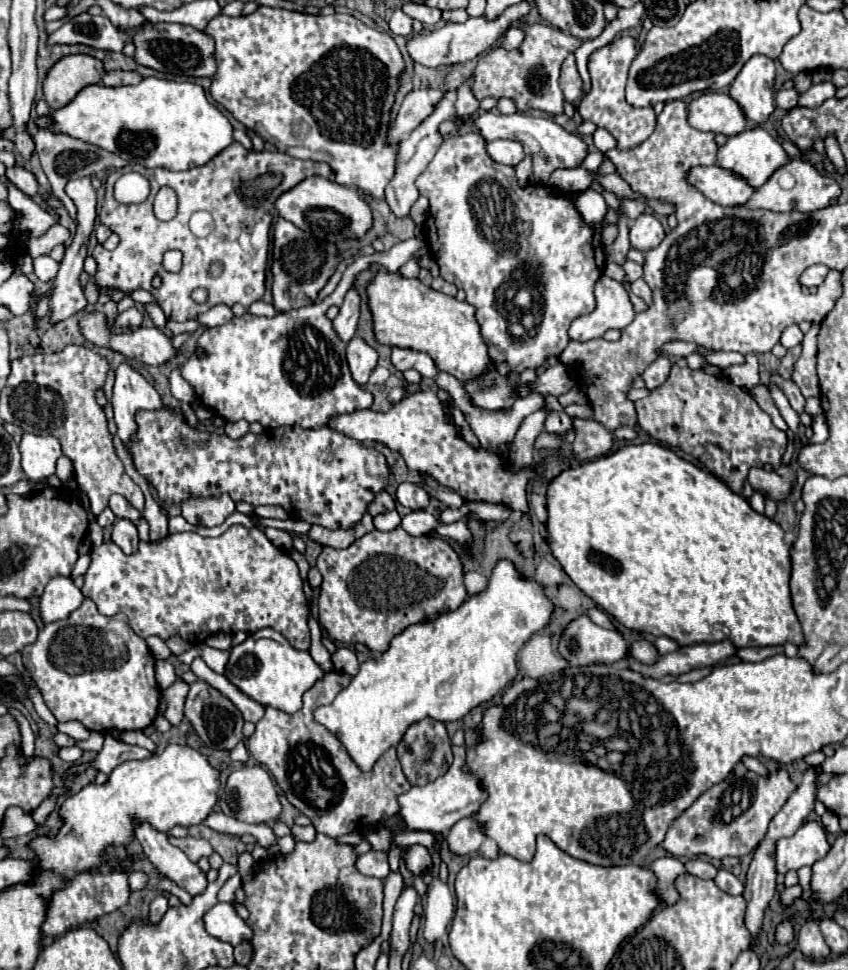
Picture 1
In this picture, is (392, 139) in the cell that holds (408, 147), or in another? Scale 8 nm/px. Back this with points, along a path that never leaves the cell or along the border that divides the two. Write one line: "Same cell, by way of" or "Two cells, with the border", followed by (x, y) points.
Two cells, with the border (398, 147), (399, 142), (415, 130), (431, 114), (435, 109), (435, 104), (443, 97), (444, 92)

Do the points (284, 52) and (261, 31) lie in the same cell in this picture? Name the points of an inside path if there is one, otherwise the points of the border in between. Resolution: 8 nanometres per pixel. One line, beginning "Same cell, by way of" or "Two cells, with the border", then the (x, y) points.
Same cell, by way of (276, 51)

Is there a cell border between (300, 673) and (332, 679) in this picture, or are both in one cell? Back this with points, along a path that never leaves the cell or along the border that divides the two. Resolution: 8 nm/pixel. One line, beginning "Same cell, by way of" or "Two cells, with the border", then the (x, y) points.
Two cells, with the border (295, 713), (302, 708), (303, 694), (310, 690), (317, 680), (323, 677), (323, 669), (313, 660), (309, 651)

